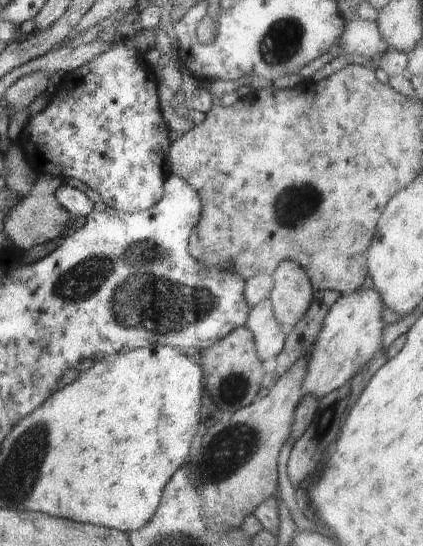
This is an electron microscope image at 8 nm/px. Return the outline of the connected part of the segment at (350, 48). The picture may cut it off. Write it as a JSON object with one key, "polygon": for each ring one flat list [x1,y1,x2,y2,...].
{"polygon":[[356,18,345,23,340,42,333,50,336,56,361,55,378,59,389,50,389,44,377,30,375,22,363,21]]}

